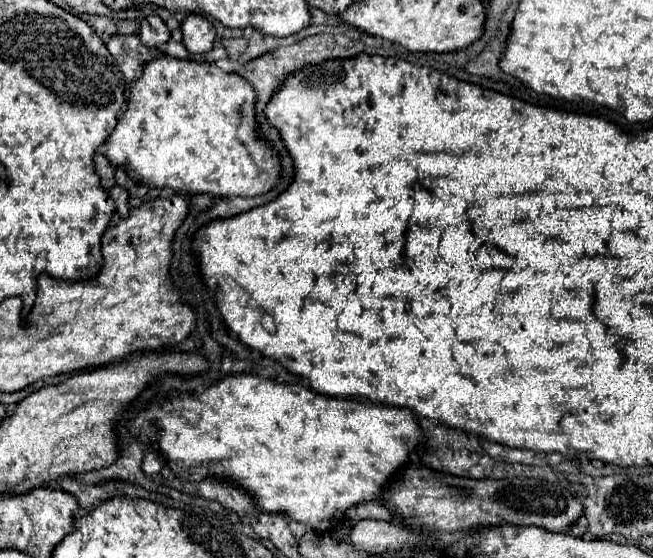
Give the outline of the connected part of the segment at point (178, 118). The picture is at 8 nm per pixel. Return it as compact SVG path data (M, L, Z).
M162 56L146 64L142 78L130 84L128 110L106 142L106 156L112 166L124 168L134 180L140 180L150 188L244 198L266 194L280 184L282 164L270 142L260 136L254 104L256 90L242 76L228 74L216 64Z

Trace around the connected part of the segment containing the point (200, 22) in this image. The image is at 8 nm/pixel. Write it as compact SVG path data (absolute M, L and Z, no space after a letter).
M190 14L182 22L182 34L184 34L184 46L192 54L206 54L212 50L212 42L216 38L216 32L212 24L198 14Z

